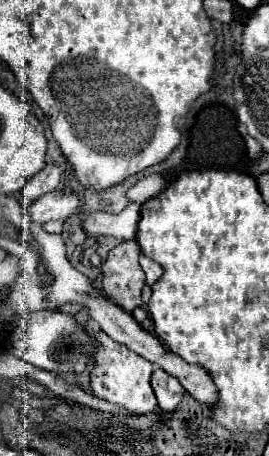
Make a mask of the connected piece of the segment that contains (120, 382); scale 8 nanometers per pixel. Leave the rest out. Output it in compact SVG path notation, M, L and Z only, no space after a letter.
M104 331L94 333L96 341L96 353L94 353L94 369L90 373L90 389L98 399L104 399L108 403L120 405L132 413L146 415L156 409L156 397L150 387L150 375L154 371L154 365L140 357L138 353L130 351L126 345L120 345L118 341L112 341Z

